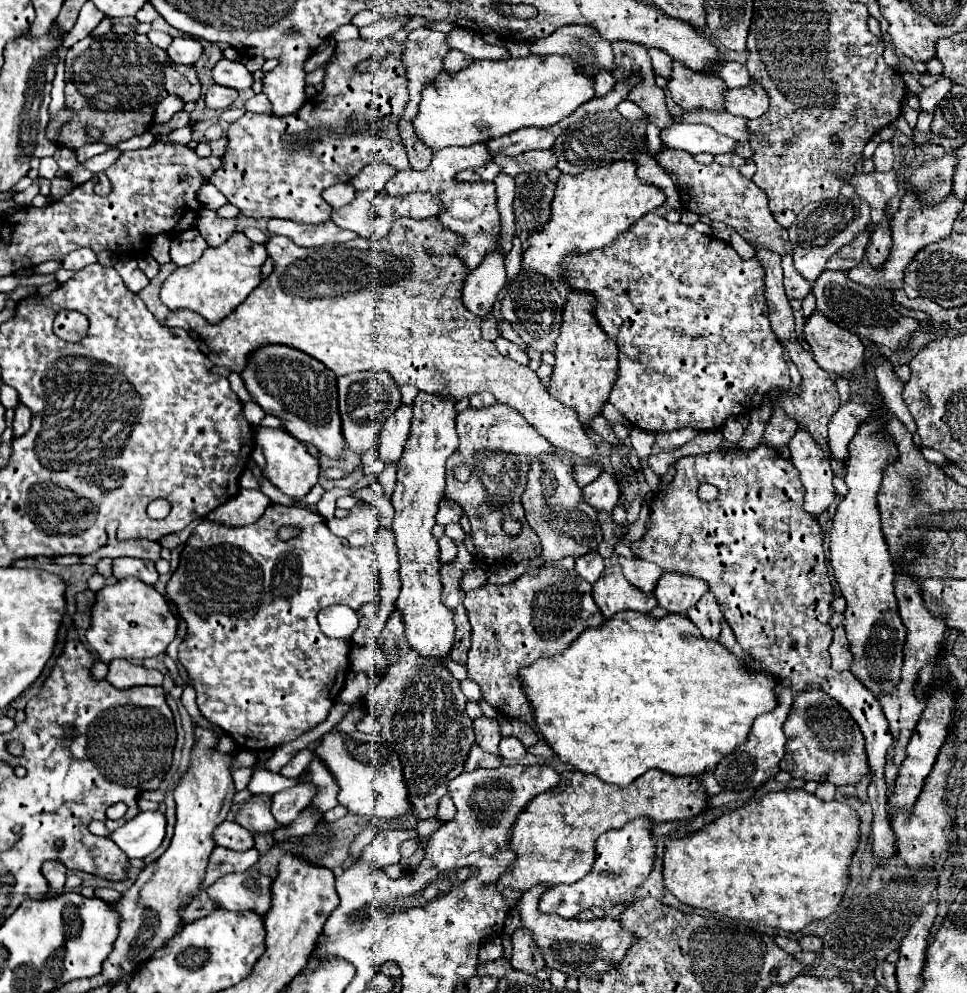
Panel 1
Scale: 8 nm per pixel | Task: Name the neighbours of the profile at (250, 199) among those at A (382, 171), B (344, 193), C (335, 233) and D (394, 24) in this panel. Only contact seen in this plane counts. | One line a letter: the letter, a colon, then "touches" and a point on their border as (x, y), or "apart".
A: touches (375, 163)
B: touches (329, 187)
C: touches (299, 221)
D: touches (373, 39)

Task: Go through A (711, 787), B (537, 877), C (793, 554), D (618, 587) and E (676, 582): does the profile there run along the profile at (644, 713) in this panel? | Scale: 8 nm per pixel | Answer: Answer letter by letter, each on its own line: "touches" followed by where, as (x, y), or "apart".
A: touches (707, 771)
B: touches (635, 779)
C: touches (771, 673)
D: touches (628, 610)
E: touches (677, 613)

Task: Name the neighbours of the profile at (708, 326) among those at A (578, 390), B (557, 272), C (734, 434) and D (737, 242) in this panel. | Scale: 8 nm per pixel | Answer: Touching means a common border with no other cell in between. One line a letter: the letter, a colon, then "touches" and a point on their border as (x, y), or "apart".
A: touches (606, 333)
B: touches (601, 247)
C: touches (726, 418)
D: touches (738, 253)

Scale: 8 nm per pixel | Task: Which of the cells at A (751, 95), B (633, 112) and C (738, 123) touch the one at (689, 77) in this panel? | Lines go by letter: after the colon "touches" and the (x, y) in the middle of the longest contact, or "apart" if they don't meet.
A: touches (723, 97)
B: apart
C: touches (704, 108)

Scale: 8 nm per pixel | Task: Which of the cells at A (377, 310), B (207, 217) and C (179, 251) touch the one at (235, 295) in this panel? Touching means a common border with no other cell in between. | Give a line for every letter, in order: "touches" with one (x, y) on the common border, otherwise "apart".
A: touches (226, 316)
B: touches (221, 243)
C: touches (193, 261)

